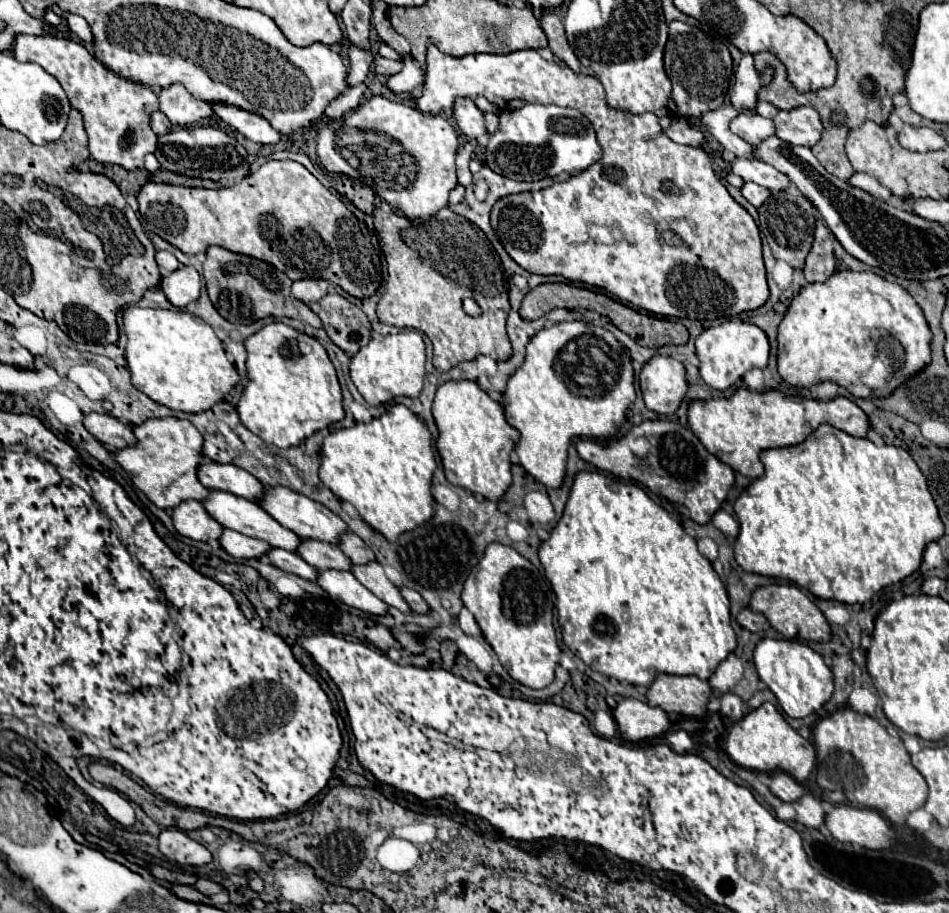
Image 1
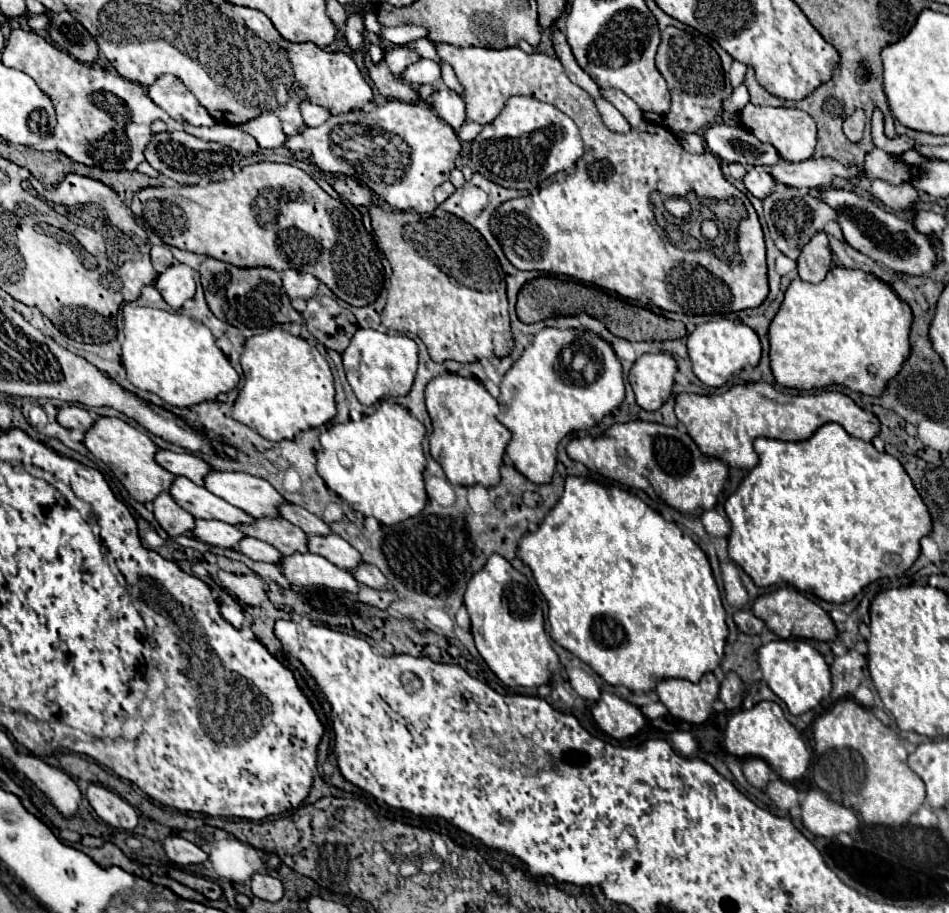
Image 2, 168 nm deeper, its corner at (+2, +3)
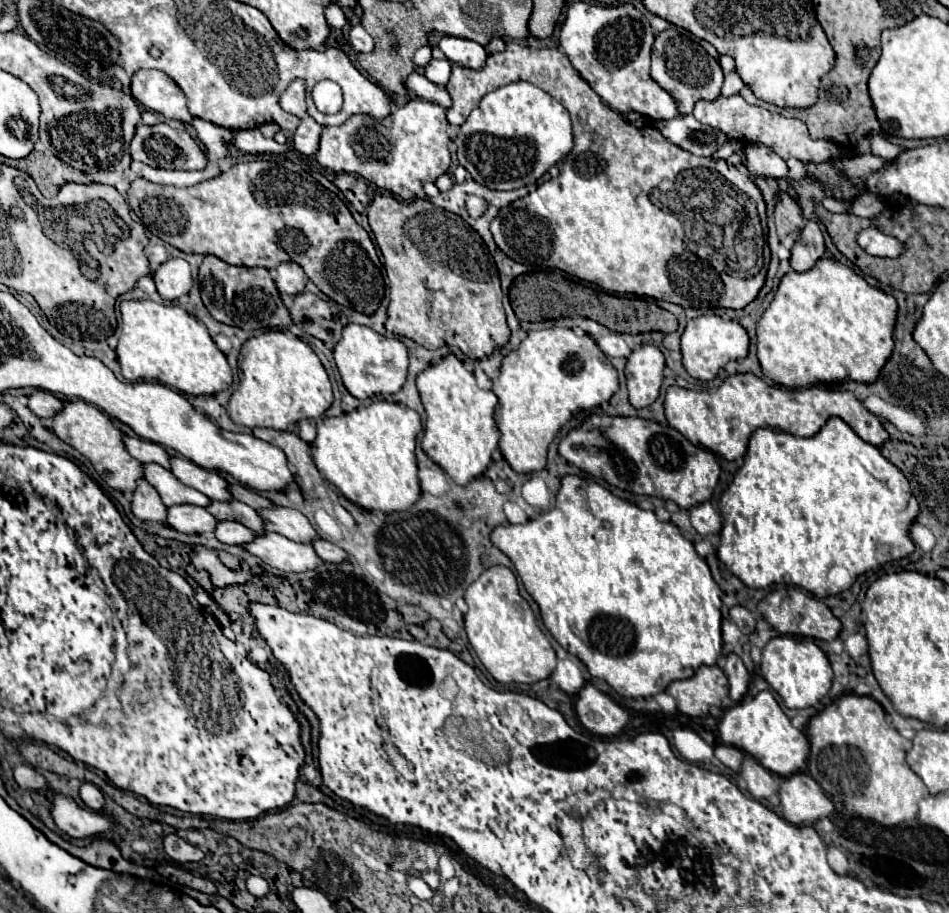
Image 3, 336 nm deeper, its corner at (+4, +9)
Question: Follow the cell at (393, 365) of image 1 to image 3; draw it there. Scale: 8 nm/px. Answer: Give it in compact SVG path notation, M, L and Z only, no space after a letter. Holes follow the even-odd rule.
M347 324L343 330L343 338L337 342L333 350L341 380L349 390L349 394L353 394L357 400L367 400L373 394L389 396L401 390L409 366L407 354L409 350L399 338L381 336L373 328L359 326L359 324Z

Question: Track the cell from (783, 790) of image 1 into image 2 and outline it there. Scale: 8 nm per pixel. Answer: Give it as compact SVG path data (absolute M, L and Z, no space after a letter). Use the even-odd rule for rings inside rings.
M759 758L743 760L741 770L743 770L745 780L747 780L751 786L755 786L755 788L759 788L759 790L763 790L763 788L767 786L767 780L769 780L769 772L771 772L771 768L769 768L763 760L759 760Z

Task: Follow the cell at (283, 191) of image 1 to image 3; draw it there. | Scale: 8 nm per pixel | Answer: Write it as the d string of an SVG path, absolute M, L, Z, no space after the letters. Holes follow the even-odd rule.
M289 160L239 162L217 178L187 188L161 186L145 178L137 178L131 182L127 200L151 234L183 252L195 252L203 256L213 254L233 266L263 266L267 270L277 268L281 262L297 262L323 294L337 304L349 306L363 314L375 312L383 300L385 288L381 262L365 228L353 220L349 208L337 194L329 192L303 168Z

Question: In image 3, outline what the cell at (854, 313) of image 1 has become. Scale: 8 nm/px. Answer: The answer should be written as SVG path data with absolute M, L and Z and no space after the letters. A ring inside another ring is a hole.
M821 258L809 272L787 272L775 292L773 302L757 322L757 358L763 374L785 388L801 388L819 382L855 380L873 384L885 362L893 354L893 326L897 320L897 302L891 294L871 286L853 268Z

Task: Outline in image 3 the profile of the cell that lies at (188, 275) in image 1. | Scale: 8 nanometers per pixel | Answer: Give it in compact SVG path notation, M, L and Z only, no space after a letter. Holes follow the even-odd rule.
M169 258L153 274L157 290L163 300L177 300L191 290L191 268L181 258Z

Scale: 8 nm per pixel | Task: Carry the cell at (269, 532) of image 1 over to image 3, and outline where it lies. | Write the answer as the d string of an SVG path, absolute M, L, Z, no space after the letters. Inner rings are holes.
M145 464L145 480L159 492L161 500L167 506L191 504L191 506L207 508L211 504L211 498L201 494L199 490L193 490L191 486L185 486L177 476L173 476L171 470L163 466Z

